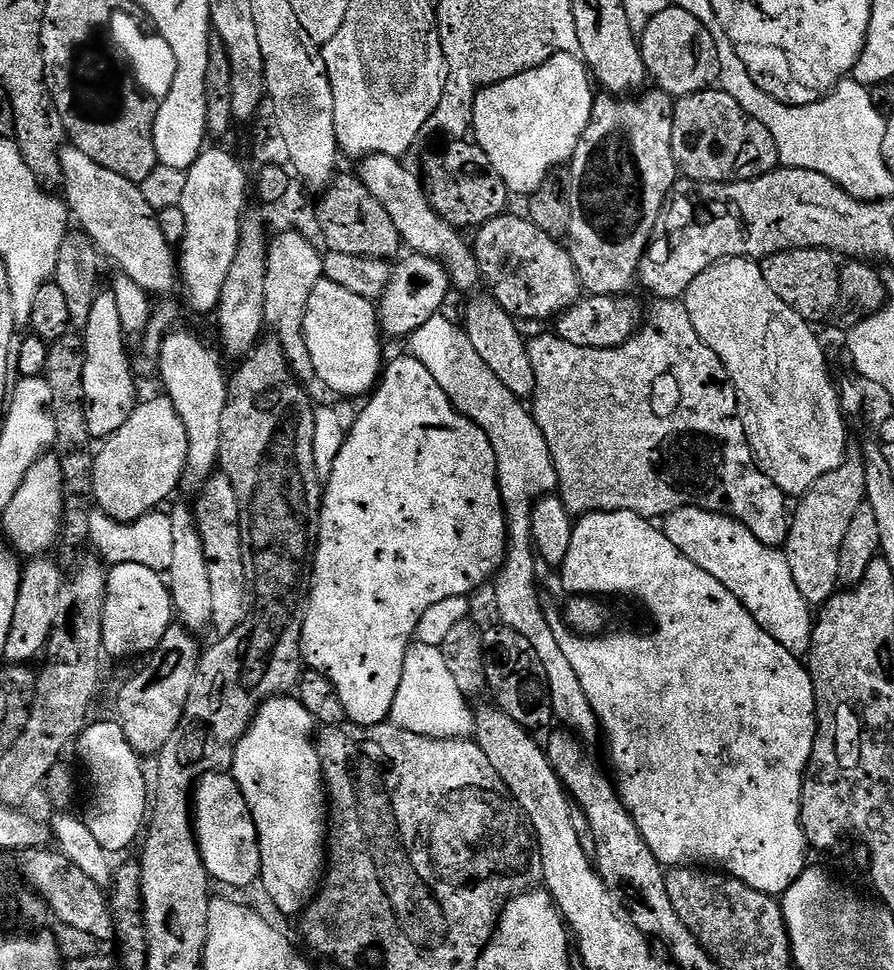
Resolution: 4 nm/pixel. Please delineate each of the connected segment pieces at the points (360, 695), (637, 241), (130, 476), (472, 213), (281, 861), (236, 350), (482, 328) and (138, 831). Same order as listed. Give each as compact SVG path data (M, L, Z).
M404 354L404 356L398 357L397 360L390 361L389 364L387 361L383 365L374 391L367 397L367 400L368 405L361 410L360 417L353 422L352 426L350 424L350 427L347 429L344 445L337 456L337 460L334 462L333 472L329 474L328 480L323 485L322 503L318 509L318 543L314 548L314 567L310 573L310 595L304 614L304 629L302 630L302 638L300 639L300 651L303 663L311 671L323 674L336 687L338 698L342 698L345 717L354 718L355 723L362 726L374 726L375 724L385 723L391 717L394 694L398 694L398 682L402 682L402 666L408 653L408 645L416 635L418 622L422 622L422 614L426 614L426 610L430 610L430 606L434 606L437 602L443 602L444 599L450 596L471 597L473 595L472 591L475 588L482 587L484 580L491 581L495 577L496 573L500 571L500 565L504 563L504 553L508 550L508 522L504 514L504 502L500 498L500 486L496 483L496 459L494 458L494 446L490 446L490 438L486 438L484 431L473 420L466 418L453 406L450 398L446 398L442 386L438 386L438 382L434 382L434 374L430 374L430 370L426 370L426 366L422 366L422 362L418 362L410 354Z
M645 91L639 98L597 95L592 106L590 122L574 150L570 167L567 169L570 230L566 237L566 247L578 270L583 291L594 296L623 296L629 291L632 280L634 284L637 279L644 249L648 247L652 232L660 221L660 214L670 199L672 189L678 183L676 163L672 157L674 100L665 92L651 91Z
M159 395L145 404L144 401L137 403L134 414L130 414L126 426L122 426L122 430L118 430L113 436L107 437L103 441L104 449L100 453L95 453L92 462L91 495L96 498L95 507L110 519L131 522L159 509L159 504L171 494L172 487L176 484L176 476L182 475L184 468L189 467L186 426L167 395Z
M456 140L448 144L437 156L428 160L428 169L422 172L425 194L430 206L446 222L450 222L461 230L475 230L495 216L505 215L510 199L508 187L494 170L490 158L480 148L479 144L469 142L463 144Z
M273 698L256 711L252 725L236 744L230 770L247 800L248 811L259 835L260 886L263 886L269 900L282 915L297 917L312 903L319 891L326 866L328 825L326 785L314 741L314 721L299 699Z
M256 220L249 228L247 225L246 236L247 238L242 238L239 242L239 248L237 248L234 262L232 262L232 266L230 266L228 278L226 278L226 282L224 282L224 286L222 286L221 298L216 307L218 326L223 338L222 344L225 352L232 358L236 358L240 355L240 357L243 357L251 349L250 337L256 337L263 325L265 272L268 269L268 234L265 234L263 224Z
M491 298L476 300L469 306L464 320L462 319L462 327L468 333L470 342L474 342L474 350L478 350L482 362L486 362L490 370L494 370L498 382L502 382L502 386L506 386L506 390L510 390L516 396L531 397L537 388L534 382L532 354L526 340L524 344L524 336L520 333L521 325L511 314Z
M115 719L89 723L80 734L80 760L92 783L92 805L86 815L86 832L109 854L124 852L139 841L150 812L150 780L144 777L142 757L126 742L123 723Z

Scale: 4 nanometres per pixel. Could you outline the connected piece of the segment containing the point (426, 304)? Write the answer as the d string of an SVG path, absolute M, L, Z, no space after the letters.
M419 254L406 256L399 261L400 265L391 269L384 291L378 296L378 323L385 337L410 338L418 326L426 326L430 318L441 315L443 308L440 307L447 302L450 293L448 272L439 262Z

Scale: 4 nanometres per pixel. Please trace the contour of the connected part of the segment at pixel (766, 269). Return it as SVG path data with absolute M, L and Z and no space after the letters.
M795 248L773 256L766 256L759 261L759 266L766 278L766 286L770 286L770 290L774 290L774 294L778 294L778 298L782 298L782 302L786 302L786 306L794 309L802 319L817 322L816 320L827 321L836 309L841 270L841 265L836 264L836 260L837 257L833 253L827 252L825 248Z

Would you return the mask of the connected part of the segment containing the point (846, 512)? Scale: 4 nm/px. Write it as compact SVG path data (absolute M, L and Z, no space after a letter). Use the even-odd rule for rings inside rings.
M845 459L838 470L822 474L805 496L799 497L797 506L790 516L786 551L790 562L790 574L798 586L798 594L806 598L809 606L825 604L836 595L840 584L838 574L838 554L842 550L842 541L846 539L846 530L854 514L866 503L866 470L863 459Z

